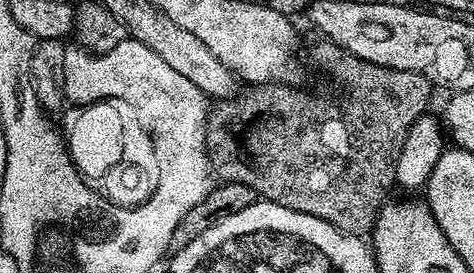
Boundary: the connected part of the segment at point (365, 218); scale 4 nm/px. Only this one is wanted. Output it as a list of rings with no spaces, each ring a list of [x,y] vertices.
[[[326,46],[326,49],[322,52],[322,56],[326,59],[327,74],[342,87],[342,101],[339,104],[333,104],[330,100],[317,100],[316,97],[309,96],[306,92],[294,92],[298,90],[290,86],[283,86],[278,82],[271,82],[265,85],[264,88],[264,92],[266,92],[266,104],[252,109],[250,112],[250,120],[211,119],[209,121],[206,130],[206,151],[210,157],[210,167],[216,173],[219,181],[228,184],[240,182],[244,186],[252,186],[252,190],[263,200],[270,200],[273,204],[279,204],[288,210],[296,210],[300,214],[312,214],[332,226],[336,226],[341,232],[347,232],[350,236],[362,238],[373,229],[382,205],[387,203],[389,196],[386,195],[389,194],[390,187],[392,189],[395,187],[396,166],[398,165],[400,154],[404,150],[406,132],[414,125],[419,116],[423,115],[429,109],[426,107],[430,104],[432,85],[419,72],[376,66],[372,62],[361,60],[352,54],[348,54],[343,48]]]

